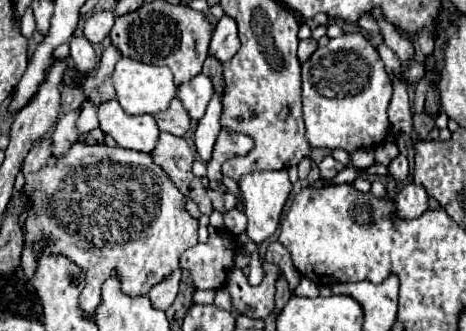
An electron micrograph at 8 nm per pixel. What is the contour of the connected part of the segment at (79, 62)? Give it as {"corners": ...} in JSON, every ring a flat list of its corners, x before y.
{"corners":[[74,37,74,39,70,41,70,55,72,55,74,67,76,67,80,73,88,75,88,73,92,73,92,71,96,69,98,59,96,59,94,47,90,45,90,41,88,41,86,37]]}

